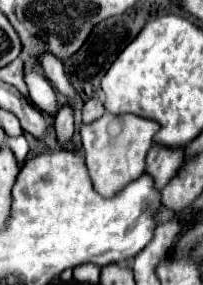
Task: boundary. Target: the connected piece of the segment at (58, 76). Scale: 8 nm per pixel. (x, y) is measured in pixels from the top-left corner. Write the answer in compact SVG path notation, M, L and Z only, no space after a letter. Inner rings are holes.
M51 52L39 54L39 62L41 62L41 68L43 68L45 76L53 82L53 86L55 86L69 102L73 102L75 90L73 90L73 86L69 84L67 76L65 76L65 72L63 72L63 62L61 62L57 56L53 56Z

